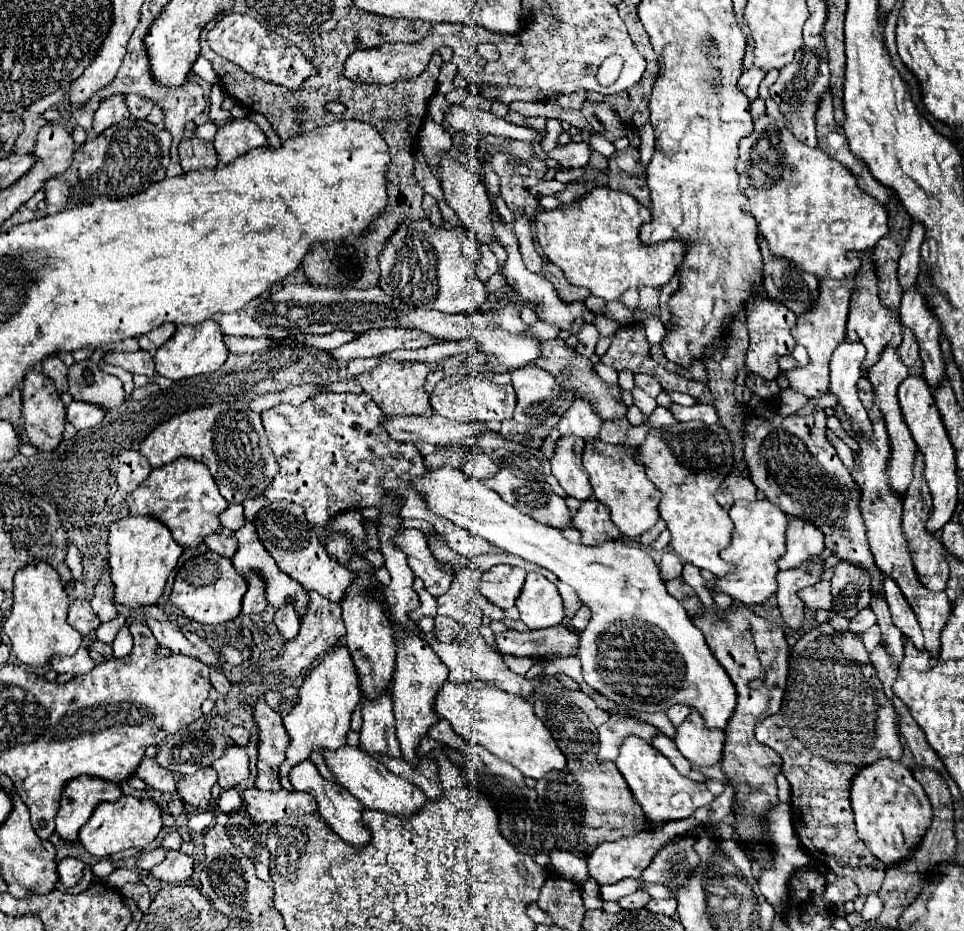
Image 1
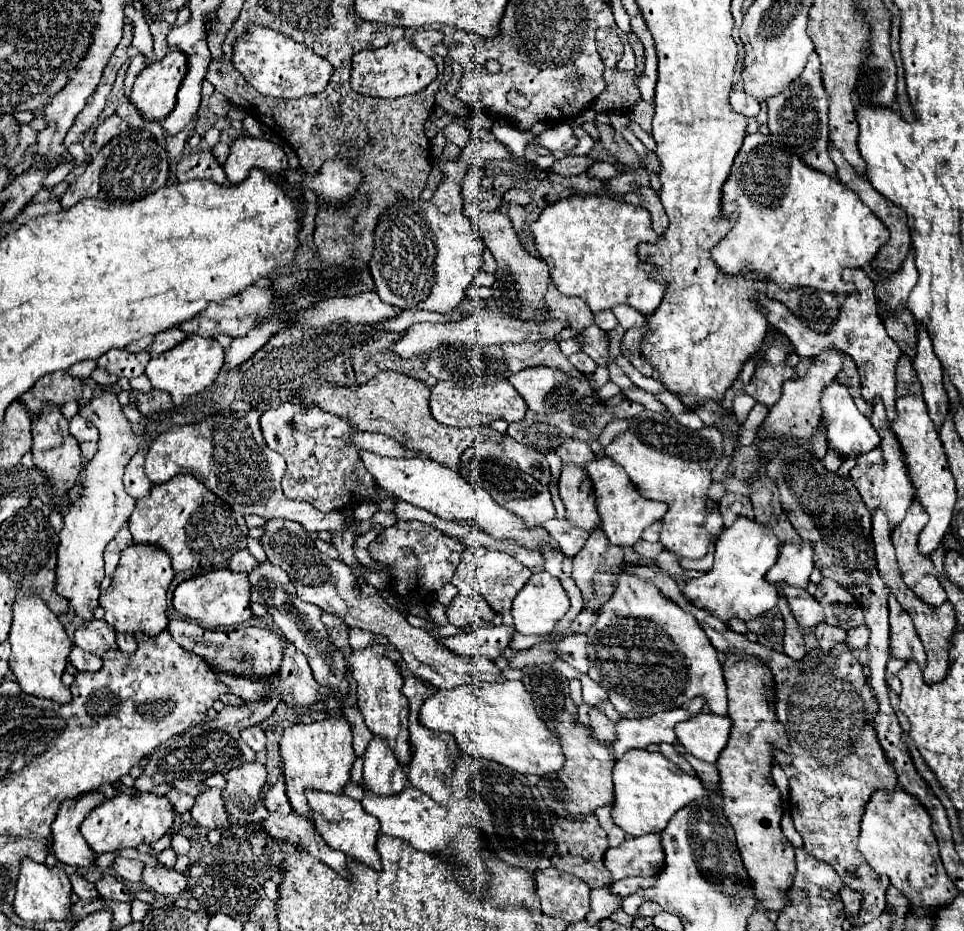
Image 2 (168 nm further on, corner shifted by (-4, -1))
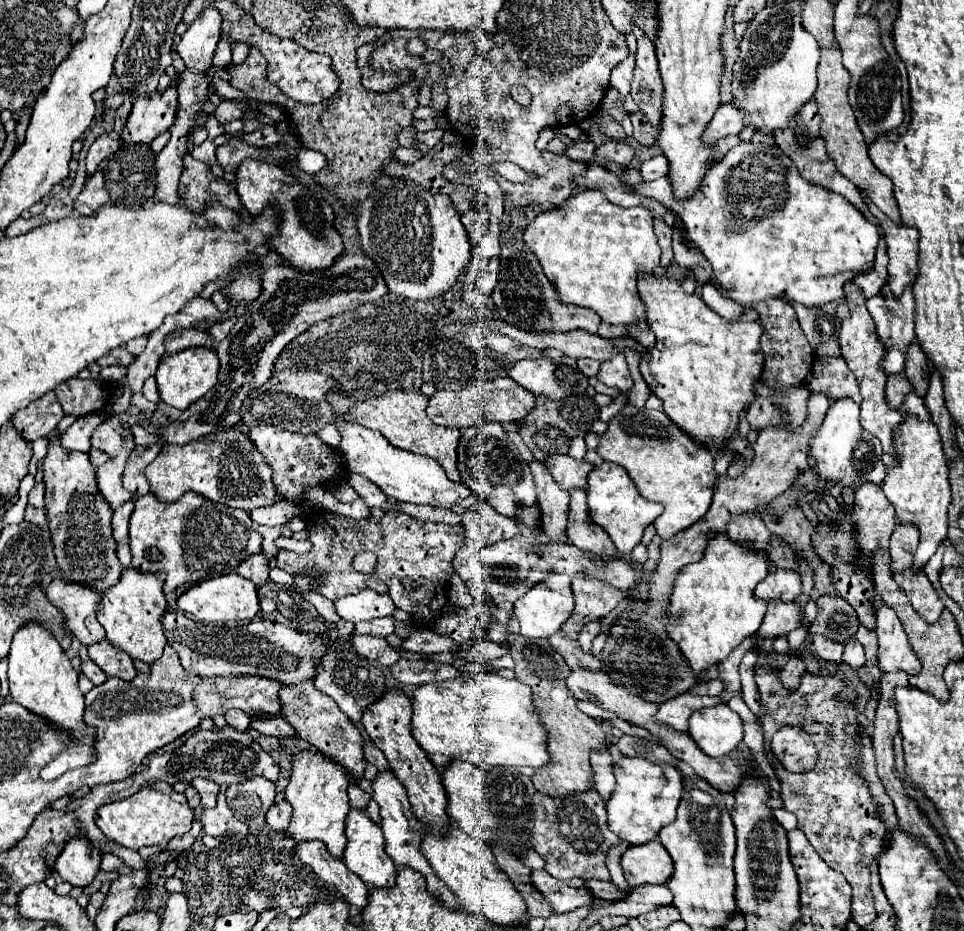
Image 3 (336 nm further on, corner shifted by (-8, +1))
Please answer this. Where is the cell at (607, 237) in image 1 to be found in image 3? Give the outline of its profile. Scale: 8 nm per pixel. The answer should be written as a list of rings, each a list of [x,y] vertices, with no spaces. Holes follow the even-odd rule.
[[[582,189],[570,197],[564,207],[540,213],[524,231],[524,243],[536,253],[546,277],[558,291],[560,299],[570,305],[586,307],[596,311],[604,323],[610,325],[636,325],[648,331],[646,307],[638,295],[636,279],[638,273],[652,275],[660,265],[660,247],[656,243],[652,213],[644,207],[622,209],[612,205],[604,193]]]

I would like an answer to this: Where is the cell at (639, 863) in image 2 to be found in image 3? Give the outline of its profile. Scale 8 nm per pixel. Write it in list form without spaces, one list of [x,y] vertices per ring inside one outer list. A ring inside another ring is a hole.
[[[658,841],[628,847],[622,855],[622,869],[630,887],[666,883],[666,879],[672,877],[674,871],[668,851]]]

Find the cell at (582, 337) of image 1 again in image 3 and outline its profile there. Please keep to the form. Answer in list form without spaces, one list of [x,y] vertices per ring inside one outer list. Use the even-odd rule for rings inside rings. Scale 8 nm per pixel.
[[[580,359],[578,361],[578,369],[586,375],[586,377],[596,377],[600,371],[600,363],[592,361],[592,359]]]

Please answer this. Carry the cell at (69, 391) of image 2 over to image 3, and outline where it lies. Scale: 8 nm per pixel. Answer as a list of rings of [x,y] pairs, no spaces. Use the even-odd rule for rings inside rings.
[[[50,391],[42,399],[34,401],[30,407],[20,409],[12,419],[12,425],[28,443],[32,443],[38,437],[48,437],[62,417],[64,411],[56,399],[56,393]]]

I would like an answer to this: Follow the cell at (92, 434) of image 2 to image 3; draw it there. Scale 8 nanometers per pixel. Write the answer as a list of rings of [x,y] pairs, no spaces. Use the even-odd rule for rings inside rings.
[[[104,411],[100,413],[92,413],[92,415],[84,415],[80,419],[76,419],[66,433],[60,435],[60,443],[64,449],[68,451],[82,451],[88,453],[90,451],[90,435],[92,431],[106,419]]]

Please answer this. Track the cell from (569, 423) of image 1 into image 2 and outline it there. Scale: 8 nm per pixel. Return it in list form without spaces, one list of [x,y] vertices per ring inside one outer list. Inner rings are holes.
[[[570,439],[564,445],[560,445],[560,449],[556,449],[556,453],[562,457],[564,463],[576,463],[580,467],[584,467],[588,461],[594,459],[590,445],[584,441],[576,441],[576,439]]]

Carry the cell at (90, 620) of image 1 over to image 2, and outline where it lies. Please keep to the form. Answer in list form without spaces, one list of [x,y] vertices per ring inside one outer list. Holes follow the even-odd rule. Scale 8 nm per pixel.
[[[92,619],[82,623],[74,631],[74,645],[102,657],[102,653],[116,645],[114,629],[104,619]]]

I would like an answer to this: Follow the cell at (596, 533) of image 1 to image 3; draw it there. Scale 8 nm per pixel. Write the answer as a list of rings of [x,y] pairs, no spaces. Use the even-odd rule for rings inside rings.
[[[572,579],[572,591],[576,605],[562,629],[570,641],[578,641],[578,633],[586,623],[600,621],[628,595],[598,579]]]

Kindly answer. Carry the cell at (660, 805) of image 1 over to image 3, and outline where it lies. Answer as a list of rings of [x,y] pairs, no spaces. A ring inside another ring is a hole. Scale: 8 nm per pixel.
[[[620,757],[614,765],[616,787],[606,803],[608,827],[628,845],[652,841],[662,827],[676,819],[676,807],[682,797],[682,775],[672,765],[654,765],[646,759]]]

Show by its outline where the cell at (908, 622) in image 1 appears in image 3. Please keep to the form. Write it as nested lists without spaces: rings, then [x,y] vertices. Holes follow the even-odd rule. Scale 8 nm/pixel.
[[[882,605],[876,611],[876,635],[878,635],[878,669],[884,673],[906,671],[908,675],[920,673],[920,661],[912,651],[908,637],[902,629],[896,613]]]

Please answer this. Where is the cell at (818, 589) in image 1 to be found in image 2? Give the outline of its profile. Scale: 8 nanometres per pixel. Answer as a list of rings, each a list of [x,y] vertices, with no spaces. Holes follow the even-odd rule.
[[[780,585],[778,593],[790,601],[790,609],[792,609],[796,621],[800,623],[800,627],[810,629],[810,627],[816,627],[818,623],[824,621],[824,607],[806,589]]]

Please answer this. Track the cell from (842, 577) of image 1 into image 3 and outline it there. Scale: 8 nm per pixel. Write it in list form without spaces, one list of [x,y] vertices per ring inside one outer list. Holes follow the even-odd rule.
[[[820,597],[816,601],[818,615],[810,625],[810,633],[820,633],[830,641],[846,643],[858,629],[858,615],[842,597]]]

